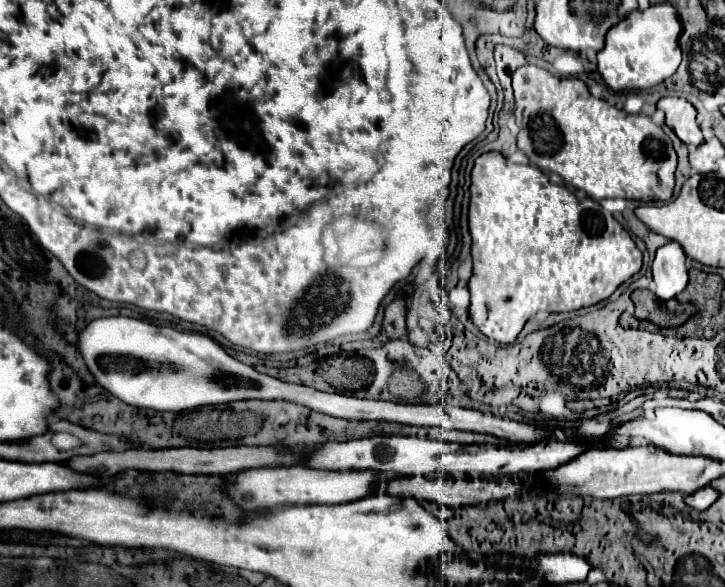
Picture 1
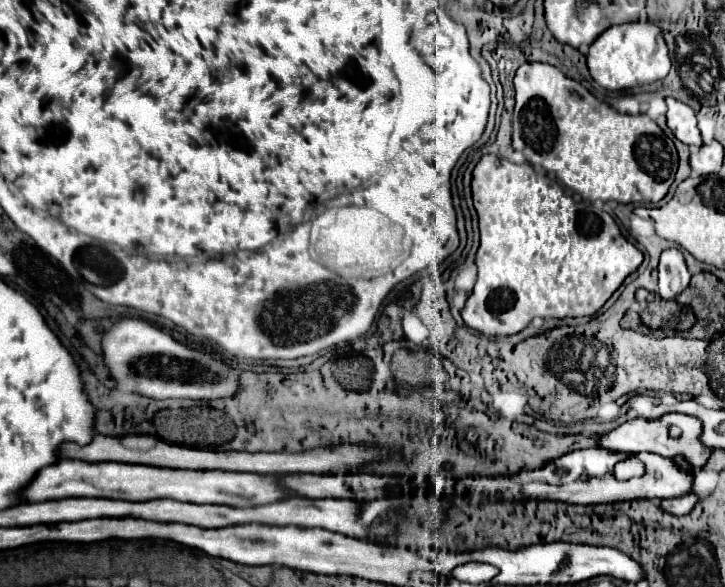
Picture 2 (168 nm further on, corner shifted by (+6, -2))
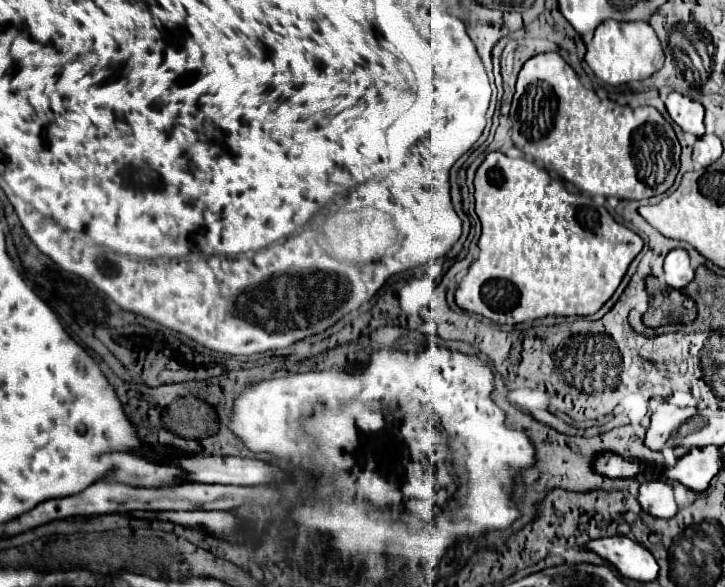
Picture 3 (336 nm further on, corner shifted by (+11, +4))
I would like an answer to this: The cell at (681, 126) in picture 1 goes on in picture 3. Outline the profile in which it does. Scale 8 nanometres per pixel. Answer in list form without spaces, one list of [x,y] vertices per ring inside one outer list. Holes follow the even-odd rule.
[[[671,92],[665,106],[667,106],[667,112],[673,118],[673,122],[677,122],[685,132],[691,132],[699,138],[705,134],[705,124],[703,124],[705,108],[699,102],[691,100],[679,92]]]

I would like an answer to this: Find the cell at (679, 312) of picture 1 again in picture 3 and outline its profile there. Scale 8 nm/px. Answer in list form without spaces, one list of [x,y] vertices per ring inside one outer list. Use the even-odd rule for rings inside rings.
[[[647,276],[647,290],[651,300],[649,300],[649,310],[643,316],[645,326],[657,328],[675,322],[685,324],[687,320],[695,318],[695,308],[693,304],[689,304],[691,300],[683,292],[669,288],[655,276]]]

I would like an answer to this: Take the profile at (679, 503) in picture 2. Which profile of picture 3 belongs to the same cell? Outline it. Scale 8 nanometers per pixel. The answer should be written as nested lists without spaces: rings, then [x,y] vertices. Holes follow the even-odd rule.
[[[649,480],[641,484],[639,504],[647,514],[657,518],[673,518],[673,514],[677,514],[673,490],[667,482],[661,480]]]

